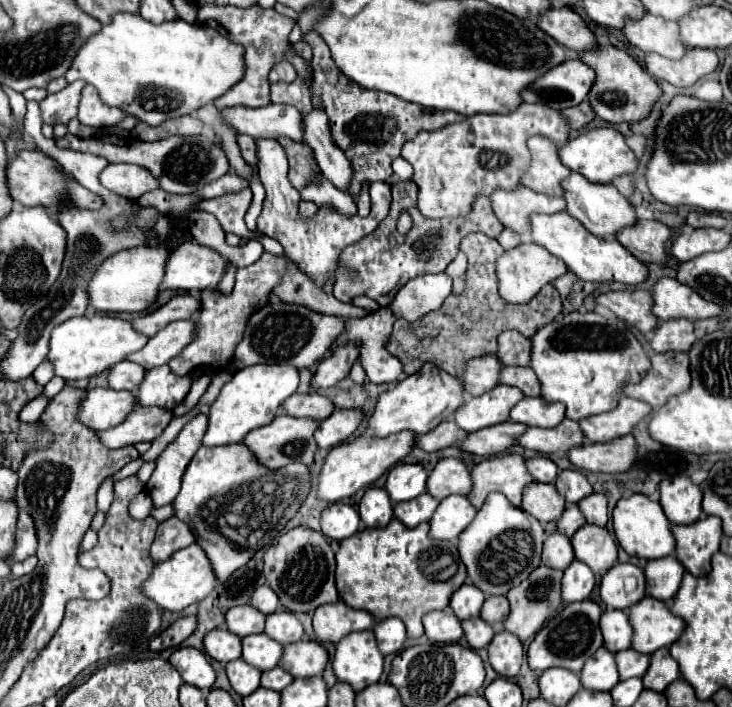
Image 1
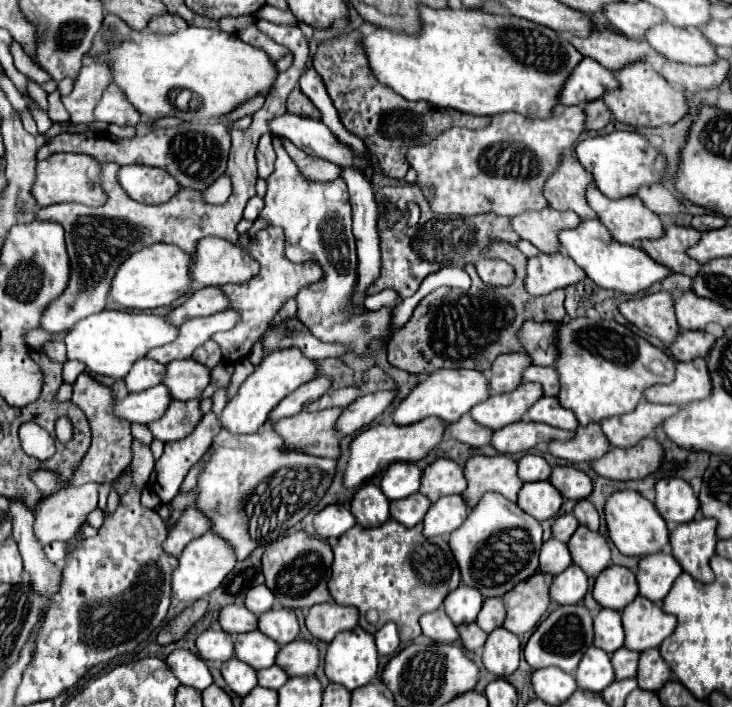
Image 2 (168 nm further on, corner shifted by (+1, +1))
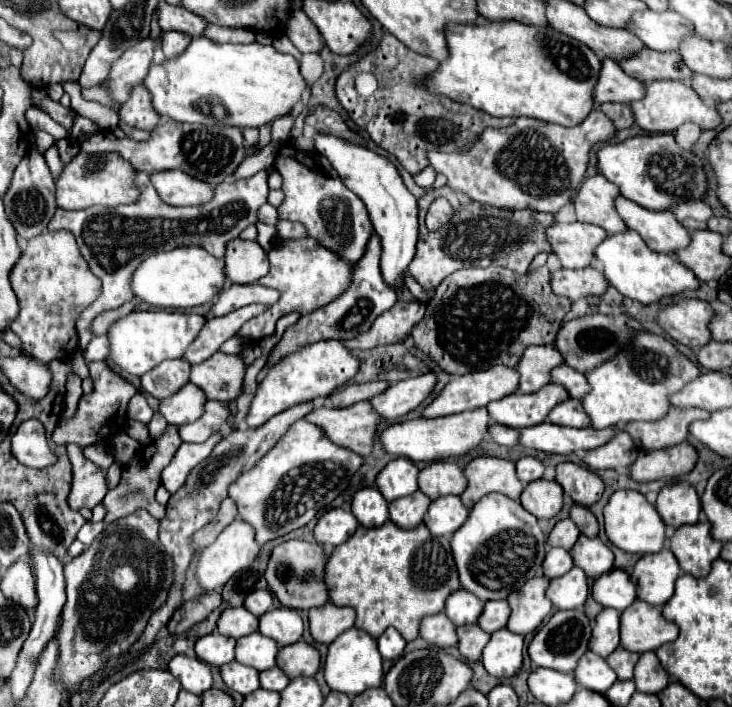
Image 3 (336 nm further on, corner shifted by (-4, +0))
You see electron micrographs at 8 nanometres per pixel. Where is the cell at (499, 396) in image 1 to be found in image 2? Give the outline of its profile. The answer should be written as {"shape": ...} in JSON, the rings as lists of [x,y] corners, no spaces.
{"shape":[[[524,382],[510,394],[494,394],[486,402],[474,406],[470,410],[470,416],[490,430],[500,430],[512,422],[522,420],[528,412],[528,406],[532,406],[532,402],[538,402],[542,396],[544,390],[540,390],[540,384]]]}

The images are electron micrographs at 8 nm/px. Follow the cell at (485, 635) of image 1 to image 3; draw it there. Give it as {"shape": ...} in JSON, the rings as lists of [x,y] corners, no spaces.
{"shape":[[[477,623],[457,627],[457,635],[459,635],[459,645],[457,645],[459,653],[469,661],[479,661],[481,651],[489,643],[491,635],[487,631],[481,631],[481,627]]]}

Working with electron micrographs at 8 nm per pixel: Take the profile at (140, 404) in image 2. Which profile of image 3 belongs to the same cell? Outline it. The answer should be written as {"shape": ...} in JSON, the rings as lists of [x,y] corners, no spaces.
{"shape":[[[185,383],[177,393],[159,401],[159,413],[167,419],[169,425],[185,425],[193,423],[201,417],[205,395],[193,383]]]}

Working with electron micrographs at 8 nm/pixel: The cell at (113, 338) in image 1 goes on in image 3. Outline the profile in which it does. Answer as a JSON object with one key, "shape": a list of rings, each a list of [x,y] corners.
{"shape":[[[131,311],[117,319],[109,329],[109,355],[107,359],[123,371],[141,377],[165,359],[179,359],[189,343],[197,337],[205,317],[189,313],[167,313],[167,311]]]}

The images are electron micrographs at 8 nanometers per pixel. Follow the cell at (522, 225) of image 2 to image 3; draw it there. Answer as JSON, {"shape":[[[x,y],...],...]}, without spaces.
{"shape":[[[553,223],[547,227],[545,237],[563,267],[581,269],[591,265],[593,247],[605,237],[605,229],[591,223]]]}

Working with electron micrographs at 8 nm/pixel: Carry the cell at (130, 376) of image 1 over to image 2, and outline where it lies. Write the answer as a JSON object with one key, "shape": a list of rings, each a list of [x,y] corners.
{"shape":[[[142,358],[132,366],[132,370],[124,380],[130,392],[140,392],[160,384],[164,380],[164,370],[166,370],[164,364],[150,358]]]}

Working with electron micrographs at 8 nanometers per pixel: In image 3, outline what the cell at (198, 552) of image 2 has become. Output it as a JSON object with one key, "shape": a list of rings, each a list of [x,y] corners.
{"shape":[[[235,519],[231,525],[227,525],[221,535],[215,539],[215,543],[211,543],[209,547],[205,547],[199,555],[197,555],[197,569],[195,569],[195,579],[201,587],[201,591],[221,591],[223,585],[241,569],[249,567],[259,553],[259,545],[255,543],[255,535],[253,529],[247,527],[245,521]]]}

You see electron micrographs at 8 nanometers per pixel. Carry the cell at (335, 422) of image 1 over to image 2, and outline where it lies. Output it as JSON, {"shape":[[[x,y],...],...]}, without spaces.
{"shape":[[[382,390],[364,394],[358,400],[354,400],[348,408],[344,408],[342,416],[336,422],[336,428],[340,434],[352,434],[356,430],[362,430],[370,422],[374,422],[396,398],[396,390]]]}

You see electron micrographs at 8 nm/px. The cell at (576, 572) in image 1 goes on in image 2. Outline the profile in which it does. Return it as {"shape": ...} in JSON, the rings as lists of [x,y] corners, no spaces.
{"shape":[[[576,564],[568,566],[562,574],[554,576],[550,598],[556,604],[578,604],[588,590],[588,576]]]}

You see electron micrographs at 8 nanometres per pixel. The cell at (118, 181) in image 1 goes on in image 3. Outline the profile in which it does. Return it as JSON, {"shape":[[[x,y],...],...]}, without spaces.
{"shape":[[[177,169],[151,173],[151,185],[157,189],[163,203],[169,205],[201,205],[213,197],[213,189]]]}

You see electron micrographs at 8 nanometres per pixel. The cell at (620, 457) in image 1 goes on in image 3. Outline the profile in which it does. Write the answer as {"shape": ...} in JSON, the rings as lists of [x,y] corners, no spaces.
{"shape":[[[679,443],[659,451],[639,451],[635,463],[629,467],[633,481],[657,481],[663,477],[679,477],[695,467],[697,451],[689,443]]]}

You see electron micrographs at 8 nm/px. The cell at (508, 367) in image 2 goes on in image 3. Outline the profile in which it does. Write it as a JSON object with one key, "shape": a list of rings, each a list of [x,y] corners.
{"shape":[[[553,345],[527,347],[517,371],[519,371],[519,393],[533,393],[549,383],[549,371],[561,365],[561,355]]]}

